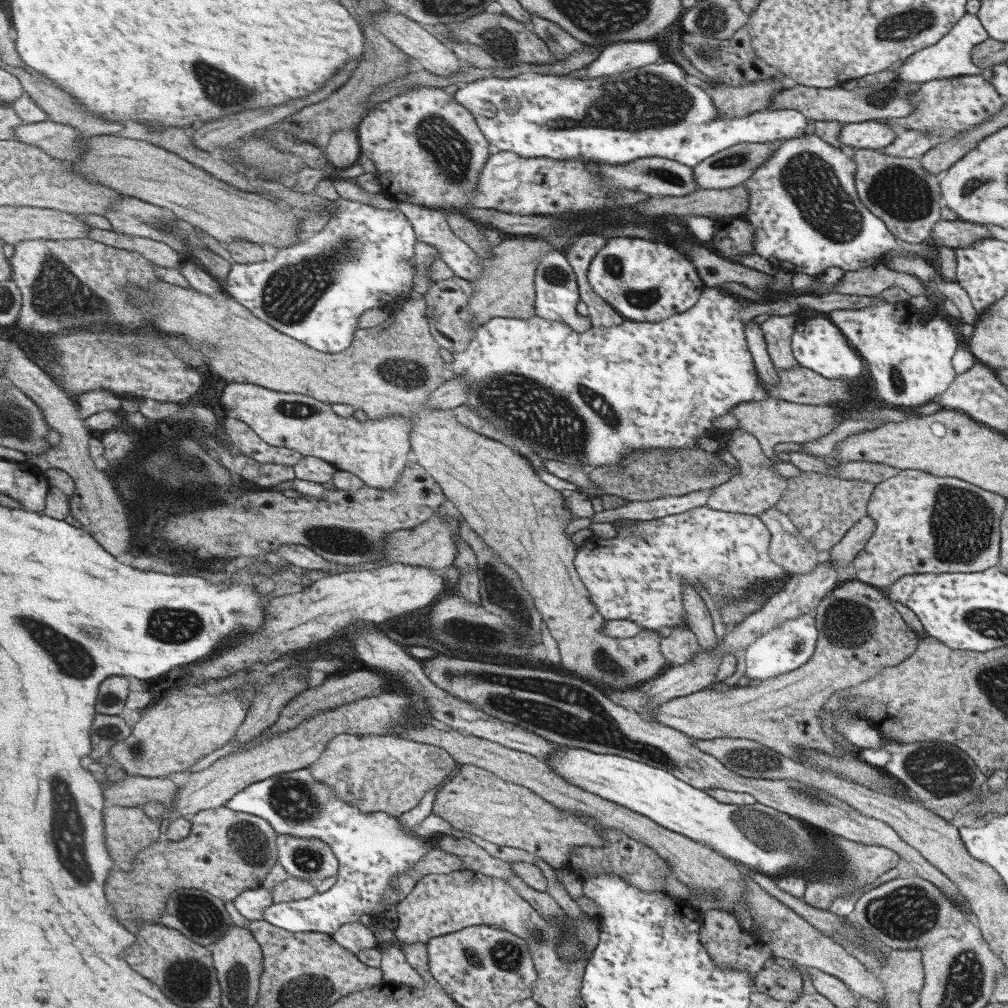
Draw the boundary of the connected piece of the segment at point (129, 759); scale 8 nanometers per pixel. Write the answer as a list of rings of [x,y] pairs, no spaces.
[[[243,680],[243,684],[231,690],[221,690],[219,696],[209,696],[197,690],[179,690],[165,696],[159,704],[141,712],[139,722],[133,724],[133,734],[115,744],[111,756],[131,776],[167,778],[175,772],[187,772],[187,768],[191,768],[199,758],[215,752],[235,738],[237,728],[243,724],[243,718],[247,718],[247,710],[253,702],[249,694],[261,692],[267,682],[269,680],[257,680],[251,686]]]

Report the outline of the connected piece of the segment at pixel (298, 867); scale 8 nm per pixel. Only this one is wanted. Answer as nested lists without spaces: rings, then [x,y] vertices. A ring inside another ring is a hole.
[[[279,834],[275,840],[279,848],[279,864],[297,878],[323,880],[337,876],[341,870],[341,860],[323,840],[297,838],[293,834]]]

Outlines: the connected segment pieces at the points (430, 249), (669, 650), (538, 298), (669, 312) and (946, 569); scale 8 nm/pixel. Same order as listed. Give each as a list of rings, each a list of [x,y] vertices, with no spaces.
[[[423,240],[415,242],[415,252],[413,252],[413,258],[411,258],[411,266],[413,266],[413,292],[423,296],[431,288],[433,282],[429,278],[429,270],[431,270],[431,264],[437,258],[441,258],[441,256],[439,256],[439,250],[433,244],[423,242]]]
[[[675,626],[663,640],[661,640],[661,656],[675,666],[685,666],[693,660],[699,652],[699,644],[695,636],[685,626]]]
[[[557,250],[543,252],[543,256],[537,264],[537,270],[535,270],[535,290],[537,290],[535,292],[535,314],[537,316],[563,322],[575,332],[585,332],[593,326],[589,316],[577,314],[577,302],[581,298],[579,284],[577,284],[577,276],[563,252],[557,252]]]
[[[611,238],[591,258],[587,268],[591,290],[603,298],[623,320],[659,322],[693,308],[701,296],[703,282],[695,266],[675,248],[641,238]]]
[[[901,470],[897,476],[885,480],[885,482],[879,482],[871,494],[871,500],[867,504],[867,514],[873,518],[873,536],[867,540],[867,544],[863,546],[863,550],[853,558],[851,566],[855,570],[855,578],[863,584],[869,584],[873,588],[883,588],[887,590],[891,584],[897,584],[897,580],[901,580],[903,576],[923,576],[923,574],[971,574],[971,572],[985,572],[989,568],[995,568],[999,566],[999,558],[1001,558],[1001,512],[1005,508],[1005,498],[999,496],[999,494],[993,494],[993,492],[987,492],[979,486],[973,486],[973,484],[967,484],[963,480],[957,480],[957,478],[945,478],[945,476],[933,476],[933,474],[927,474],[927,472],[919,472],[919,470]]]

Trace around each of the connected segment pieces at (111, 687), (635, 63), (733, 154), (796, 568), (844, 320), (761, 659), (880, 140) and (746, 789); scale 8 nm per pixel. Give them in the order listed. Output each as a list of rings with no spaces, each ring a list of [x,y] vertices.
[[[109,678],[109,680],[105,680],[105,684],[101,684],[99,696],[97,696],[97,700],[99,700],[97,712],[107,714],[107,716],[121,714],[123,708],[127,708],[129,694],[131,694],[129,678]]]
[[[657,38],[653,40],[619,40],[603,46],[597,60],[593,60],[589,66],[585,66],[579,76],[583,78],[599,78],[599,76],[613,76],[615,72],[629,70],[629,68],[641,68],[645,64],[653,64],[659,58],[659,46],[661,42]]]
[[[783,140],[763,144],[735,144],[733,148],[717,152],[715,156],[709,156],[709,160],[697,164],[693,168],[695,180],[699,188],[711,190],[739,186],[749,180],[761,164],[769,162],[781,144]]]
[[[769,508],[759,520],[769,530],[769,554],[767,560],[779,566],[787,574],[807,574],[811,572],[817,562],[821,562],[821,554],[817,548],[809,546],[805,536],[797,536],[797,528],[785,516],[785,512]]]
[[[879,296],[869,298],[875,298],[875,302],[865,308],[829,310],[823,316],[843,332],[849,346],[857,350],[861,360],[865,360],[873,396],[891,408],[909,410],[927,404],[937,394],[943,394],[955,380],[949,364],[951,354],[957,348],[955,328],[937,314],[931,314],[925,322],[921,322],[909,302],[891,304]]]
[[[805,612],[805,614],[797,616],[795,620],[787,620],[779,626],[775,626],[773,630],[765,632],[763,636],[759,636],[753,644],[749,644],[745,648],[745,652],[741,652],[741,656],[745,660],[745,676],[757,678],[757,680],[769,680],[773,676],[781,676],[789,670],[795,670],[811,658],[815,642],[817,642],[817,630],[815,630],[813,612]]]
[[[873,120],[843,124],[839,132],[839,142],[847,148],[861,150],[881,150],[887,148],[895,140],[897,132],[889,124],[879,124]]]
[[[431,658],[431,660],[423,660],[421,664],[425,670],[425,676],[437,688],[445,690],[453,698],[473,704],[477,710],[483,710],[485,714],[497,720],[511,722],[529,732],[535,732],[537,736],[549,742],[555,742],[561,748],[581,748],[595,754],[611,754],[611,756],[623,756],[635,762],[643,762],[653,768],[671,772],[675,778],[683,780],[685,784],[691,784],[697,790],[723,788],[727,792],[749,794],[757,800],[757,804],[789,814],[797,820],[805,820],[807,824],[813,824],[813,828],[821,828],[829,836],[857,842],[863,846],[891,848],[915,868],[915,876],[929,880],[939,890],[943,890],[945,896],[955,896],[963,900],[957,886],[933,864],[929,864],[915,848],[901,842],[897,838],[897,832],[889,824],[877,818],[869,818],[857,812],[855,808],[851,808],[847,802],[839,800],[837,796],[831,796],[821,788],[801,784],[797,780],[789,780],[789,778],[761,780],[761,778],[739,776],[727,766],[723,766],[711,754],[701,752],[697,746],[693,746],[687,734],[651,720],[643,720],[643,716],[639,716],[637,712],[623,710],[611,698],[607,698],[605,692],[597,690],[595,686],[589,686],[579,678],[571,678],[569,674],[561,676],[545,670],[509,668],[509,666],[483,664],[483,662],[459,660],[459,658]]]

